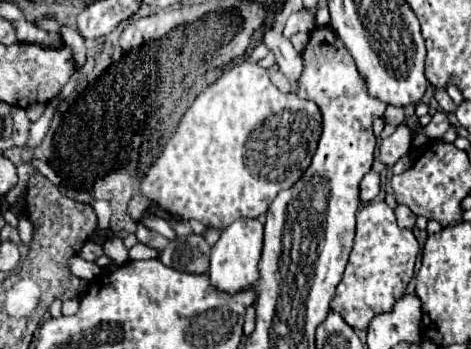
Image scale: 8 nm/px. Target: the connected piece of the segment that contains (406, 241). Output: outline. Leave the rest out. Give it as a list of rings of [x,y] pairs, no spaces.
[[[374,200],[364,204],[356,214],[356,222],[358,228],[354,248],[330,310],[340,314],[348,326],[368,330],[368,322],[372,322],[376,314],[392,310],[392,306],[406,294],[406,288],[414,276],[414,264],[420,248],[412,230],[400,230],[396,226],[394,210],[386,202]]]

